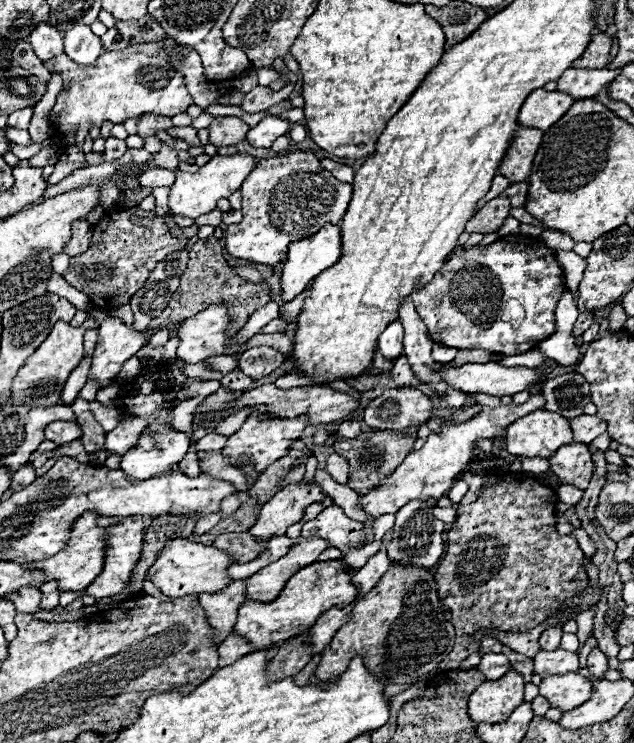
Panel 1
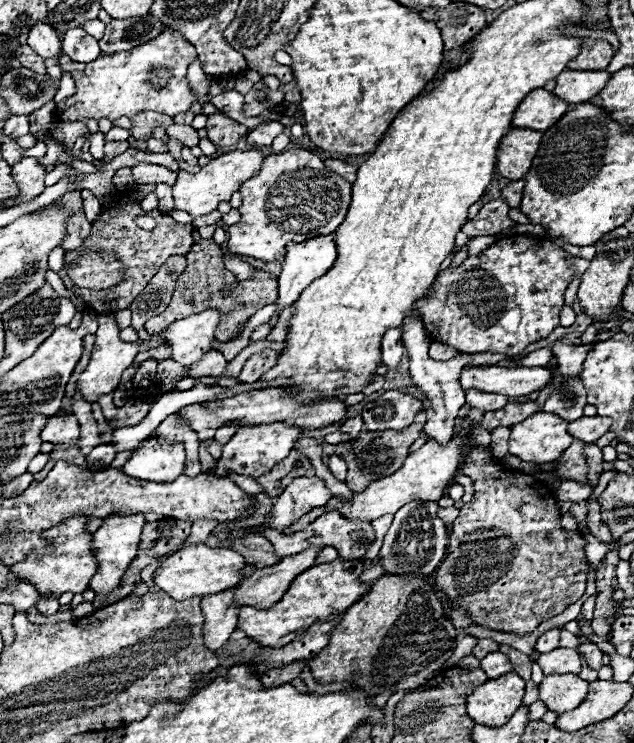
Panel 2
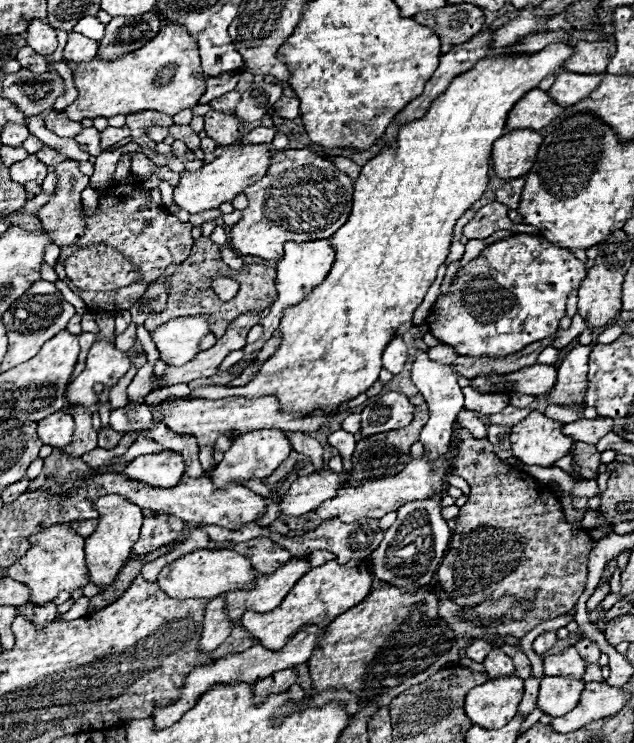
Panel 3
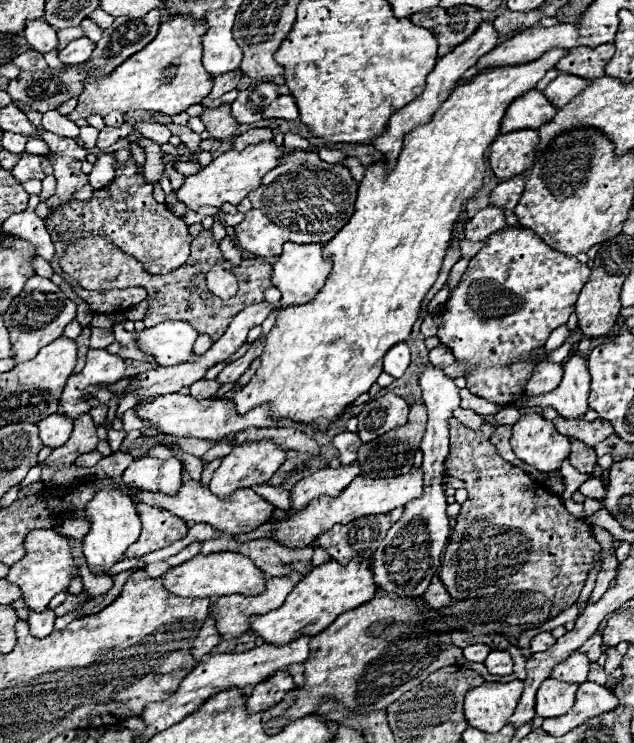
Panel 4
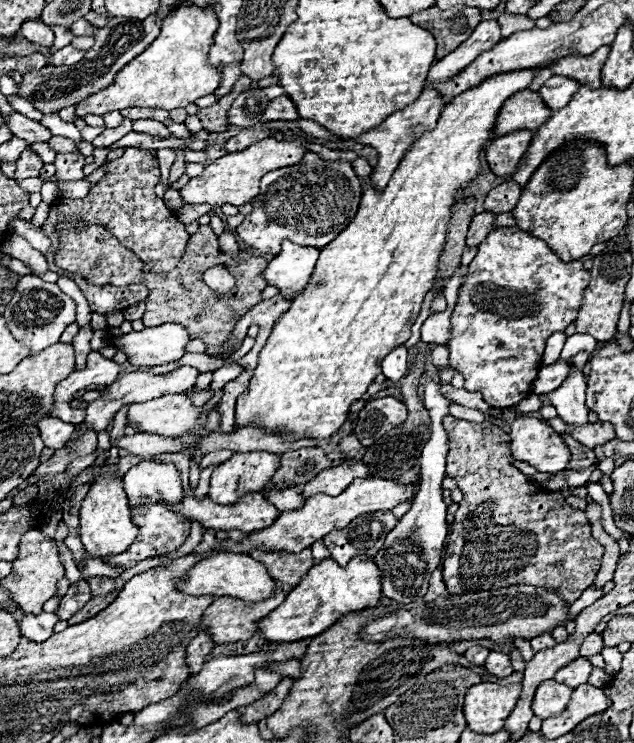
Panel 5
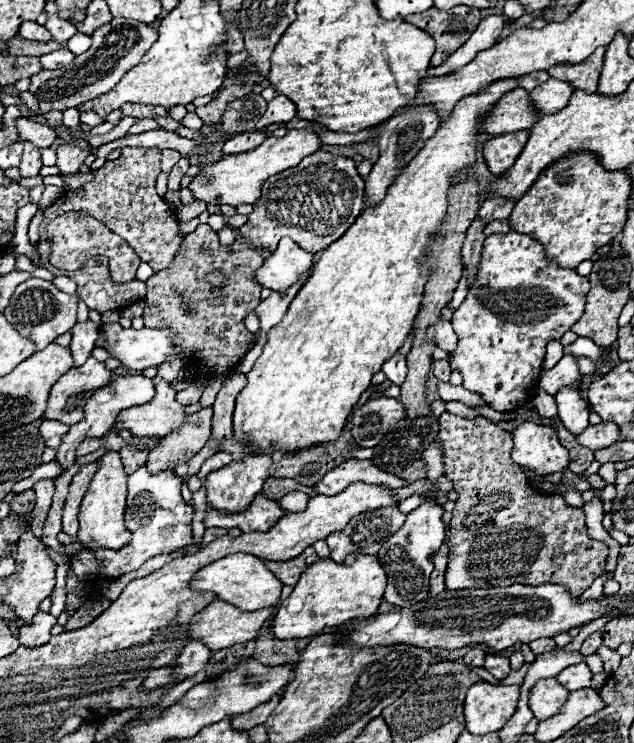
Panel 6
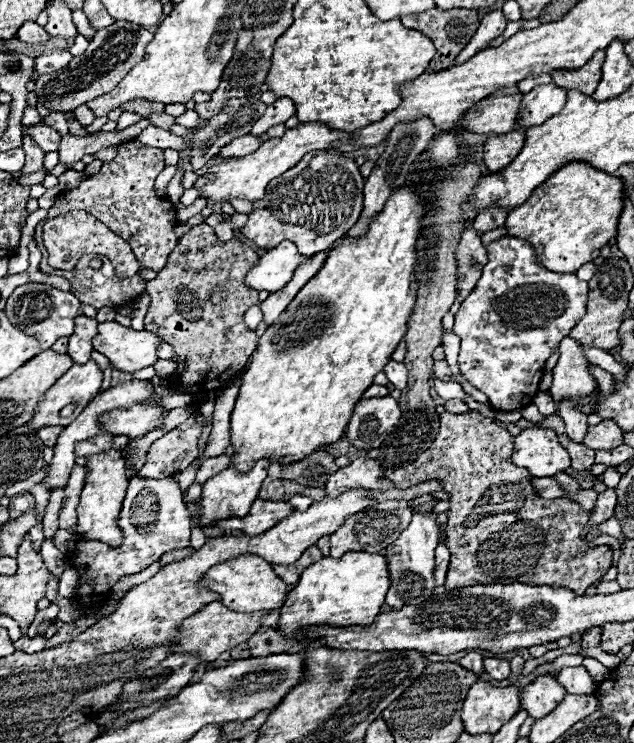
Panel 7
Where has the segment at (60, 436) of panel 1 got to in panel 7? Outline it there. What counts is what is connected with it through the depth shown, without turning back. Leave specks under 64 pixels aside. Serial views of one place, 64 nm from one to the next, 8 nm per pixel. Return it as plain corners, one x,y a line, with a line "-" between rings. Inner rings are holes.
42,426
42,428
38,430
38,436
42,438
42,442
44,442
46,446
54,446
62,430
64,430
64,426

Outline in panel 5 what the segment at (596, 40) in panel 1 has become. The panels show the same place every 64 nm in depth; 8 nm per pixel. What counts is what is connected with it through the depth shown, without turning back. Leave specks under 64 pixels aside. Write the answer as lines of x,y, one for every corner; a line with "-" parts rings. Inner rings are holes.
600,46
596,52
584,56
584,54
572,54
570,58
560,58
550,66
554,74
568,76
572,80
578,80
584,86
600,86
602,84
602,66
610,54
610,46

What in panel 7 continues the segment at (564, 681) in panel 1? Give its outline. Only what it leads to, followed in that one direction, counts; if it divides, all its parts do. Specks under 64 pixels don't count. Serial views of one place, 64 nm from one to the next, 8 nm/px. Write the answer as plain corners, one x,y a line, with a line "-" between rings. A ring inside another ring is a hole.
540,676
520,692
522,708
528,710
528,714
536,720
552,714
556,706
564,700
568,692
556,682
554,676

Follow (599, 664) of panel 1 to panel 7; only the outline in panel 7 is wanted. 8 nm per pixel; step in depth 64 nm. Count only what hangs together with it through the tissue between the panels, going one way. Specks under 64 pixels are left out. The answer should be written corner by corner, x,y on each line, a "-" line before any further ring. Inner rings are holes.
592,628
590,632
586,632
582,636
582,646
584,648
594,648
600,644
600,634
602,634
602,628

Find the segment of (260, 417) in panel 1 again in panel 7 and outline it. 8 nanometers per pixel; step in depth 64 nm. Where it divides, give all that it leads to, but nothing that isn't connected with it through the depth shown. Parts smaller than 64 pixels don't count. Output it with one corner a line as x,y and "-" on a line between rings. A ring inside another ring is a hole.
268,458
256,460
256,464
248,472
238,472
234,466
214,474
202,486
202,526
212,526
216,520
222,518
242,518
248,514
248,506
258,498
262,480
266,478
266,470
270,466

